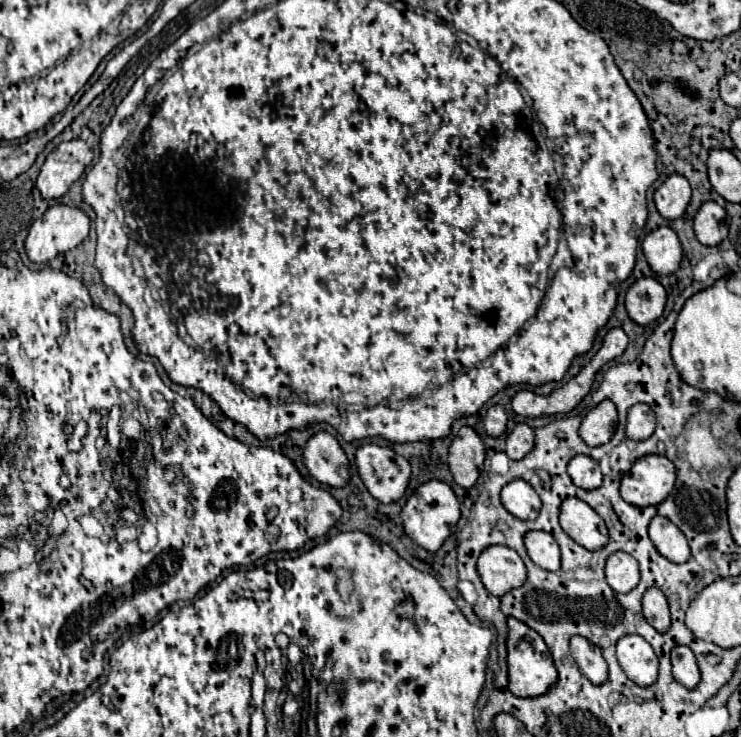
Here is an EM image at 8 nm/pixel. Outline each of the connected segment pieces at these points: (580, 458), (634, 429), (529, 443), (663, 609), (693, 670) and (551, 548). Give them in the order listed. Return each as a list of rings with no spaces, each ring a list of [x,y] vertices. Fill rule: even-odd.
[[[577,455],[569,461],[569,477],[571,481],[581,487],[581,489],[597,489],[601,487],[601,469],[599,469],[599,463],[593,461],[591,457],[587,455]]]
[[[637,403],[627,415],[627,437],[633,441],[645,441],[655,431],[655,413],[649,405]]]
[[[519,423],[507,437],[507,449],[505,453],[509,455],[509,459],[523,459],[531,449],[535,447],[535,435],[533,429],[525,423]]]
[[[651,587],[645,595],[643,595],[643,613],[645,619],[649,621],[651,627],[655,627],[655,631],[665,633],[671,625],[671,617],[669,617],[669,603],[665,599],[665,595]]]
[[[675,647],[671,651],[671,663],[673,663],[675,681],[679,681],[687,689],[697,687],[701,673],[697,667],[695,655],[693,655],[693,651],[689,651],[689,647]]]
[[[531,531],[529,535],[525,535],[525,547],[535,565],[547,571],[561,569],[561,553],[553,535],[545,531]]]

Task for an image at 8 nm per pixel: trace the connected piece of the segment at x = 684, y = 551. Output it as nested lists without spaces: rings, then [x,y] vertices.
[[[657,517],[651,521],[649,537],[657,547],[657,551],[673,563],[685,563],[691,555],[685,535],[677,529],[677,525],[673,525],[665,517]]]

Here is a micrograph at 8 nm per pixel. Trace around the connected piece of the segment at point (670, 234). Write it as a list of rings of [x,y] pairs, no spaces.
[[[665,225],[665,227],[651,231],[643,239],[641,247],[643,247],[643,253],[647,257],[649,267],[657,275],[671,275],[679,269],[683,249],[681,249],[681,243],[671,227]]]

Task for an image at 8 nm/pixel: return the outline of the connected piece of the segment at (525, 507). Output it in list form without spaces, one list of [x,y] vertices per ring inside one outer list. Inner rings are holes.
[[[515,479],[513,483],[503,487],[501,503],[511,515],[515,515],[521,521],[533,521],[539,517],[541,499],[533,491],[533,487],[523,479]]]

